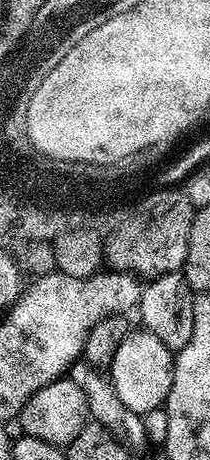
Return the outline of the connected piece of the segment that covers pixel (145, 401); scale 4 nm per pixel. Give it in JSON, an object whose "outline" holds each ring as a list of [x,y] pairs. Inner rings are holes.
{"outline":[[[132,331],[116,347],[116,355],[108,366],[108,376],[116,387],[116,395],[132,411],[144,414],[165,406],[168,391],[172,391],[175,354],[156,335],[145,331]]]}

